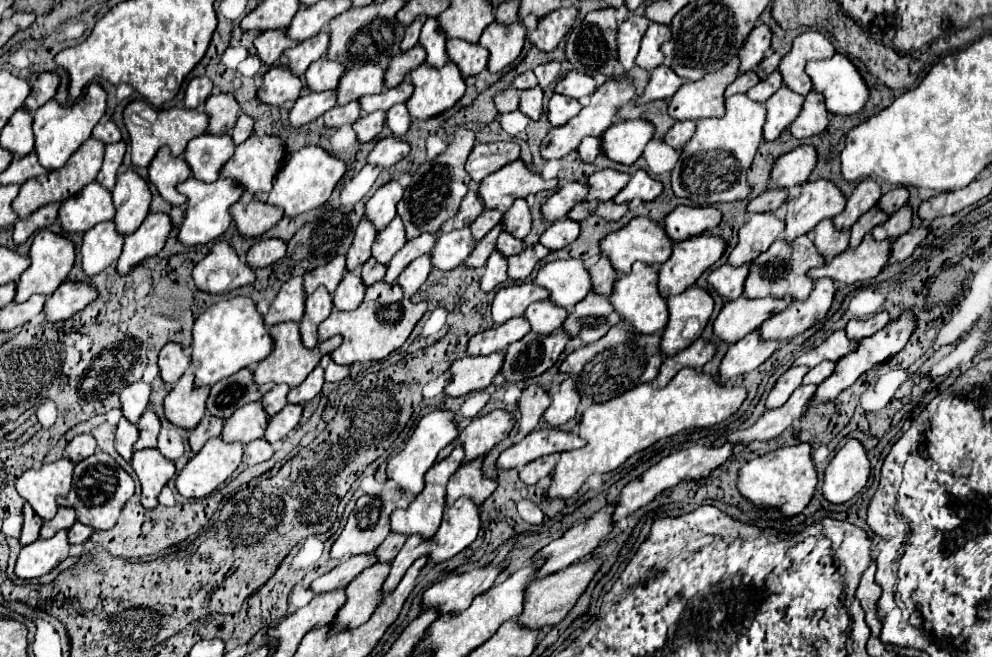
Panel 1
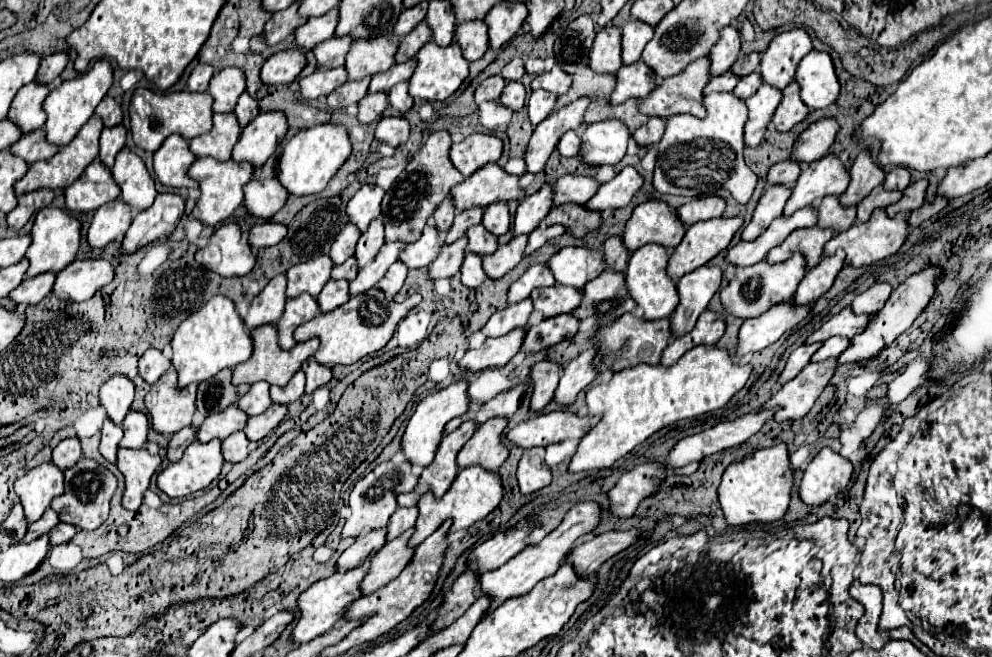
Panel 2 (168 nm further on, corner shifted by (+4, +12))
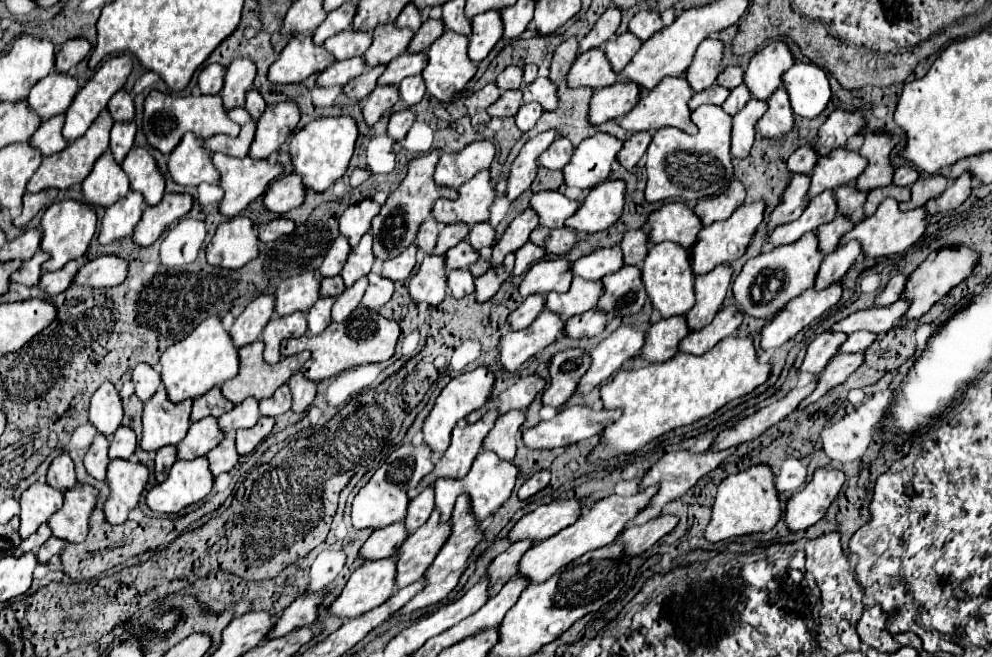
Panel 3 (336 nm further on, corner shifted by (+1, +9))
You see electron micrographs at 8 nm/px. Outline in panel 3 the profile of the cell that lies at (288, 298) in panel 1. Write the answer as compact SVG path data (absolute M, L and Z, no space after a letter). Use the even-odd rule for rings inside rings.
M261 295L255 301L251 301L245 307L245 311L235 319L229 333L231 333L231 341L237 349L247 343L253 343L261 337L263 327L267 325L267 321L273 315L273 305L275 305L273 295Z

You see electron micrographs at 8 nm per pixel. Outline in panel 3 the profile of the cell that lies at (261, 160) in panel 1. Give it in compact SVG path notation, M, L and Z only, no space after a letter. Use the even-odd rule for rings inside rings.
M295 101L269 105L257 121L257 135L249 155L253 159L267 159L285 143L285 139L291 135L297 123L299 123L299 107Z

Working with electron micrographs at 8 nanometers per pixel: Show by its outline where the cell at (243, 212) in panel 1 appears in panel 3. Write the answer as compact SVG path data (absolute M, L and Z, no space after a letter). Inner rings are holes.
M297 173L275 181L263 197L265 207L277 215L283 215L305 201L305 185Z

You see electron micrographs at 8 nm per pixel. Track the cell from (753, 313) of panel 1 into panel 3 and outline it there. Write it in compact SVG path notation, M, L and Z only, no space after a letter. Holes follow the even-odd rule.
M807 233L797 243L775 247L749 259L733 283L733 295L741 311L751 317L765 317L767 313L777 313L791 299L799 297L805 289L813 287L815 275L823 261L823 253L819 251L817 243L817 235Z

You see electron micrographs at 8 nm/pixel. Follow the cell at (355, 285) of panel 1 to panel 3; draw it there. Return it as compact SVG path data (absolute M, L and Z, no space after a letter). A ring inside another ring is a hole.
M335 297L331 299L319 299L311 311L307 311L307 337L319 335L329 323L331 323L331 307L335 303Z

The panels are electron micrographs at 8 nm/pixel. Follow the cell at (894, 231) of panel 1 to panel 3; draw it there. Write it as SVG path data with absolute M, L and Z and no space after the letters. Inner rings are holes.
M933 175L933 177L919 177L913 185L911 185L911 201L909 203L901 203L903 211L909 209L917 209L923 207L929 199L941 195L945 191L947 179L943 175Z

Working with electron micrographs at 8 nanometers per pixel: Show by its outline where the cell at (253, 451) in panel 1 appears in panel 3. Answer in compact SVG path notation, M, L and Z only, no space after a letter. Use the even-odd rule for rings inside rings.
M227 435L217 447L213 447L207 453L207 461L209 461L209 471L213 477L217 477L219 473L227 473L231 471L237 463L239 463L239 455L235 451L235 435Z

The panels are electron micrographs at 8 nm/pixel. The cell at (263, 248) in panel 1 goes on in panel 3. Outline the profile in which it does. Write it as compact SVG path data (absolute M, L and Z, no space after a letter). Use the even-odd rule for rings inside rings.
M277 217L265 225L259 227L259 239L263 243L269 243L269 241L275 241L283 235L289 235L291 231L295 229L295 223L291 219L285 219L285 217Z

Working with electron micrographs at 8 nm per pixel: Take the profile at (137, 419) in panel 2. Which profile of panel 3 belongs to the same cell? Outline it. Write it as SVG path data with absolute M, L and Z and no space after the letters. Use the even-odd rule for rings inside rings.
M119 427L113 433L111 445L109 445L109 457L111 459L129 459L135 451L135 445L137 445L137 437L135 437L133 429Z

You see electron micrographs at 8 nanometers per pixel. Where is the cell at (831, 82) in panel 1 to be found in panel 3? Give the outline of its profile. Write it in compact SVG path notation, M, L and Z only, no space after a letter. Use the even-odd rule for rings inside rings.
M795 63L783 73L781 81L787 89L791 109L799 117L817 117L831 99L827 73L813 63Z

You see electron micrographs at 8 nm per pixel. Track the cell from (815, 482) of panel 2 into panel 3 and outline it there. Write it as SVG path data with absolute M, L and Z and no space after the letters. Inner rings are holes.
M825 467L817 469L809 485L805 485L805 489L787 499L783 515L787 529L793 533L805 531L819 519L823 519L827 507L833 503L843 483L845 483L843 471Z

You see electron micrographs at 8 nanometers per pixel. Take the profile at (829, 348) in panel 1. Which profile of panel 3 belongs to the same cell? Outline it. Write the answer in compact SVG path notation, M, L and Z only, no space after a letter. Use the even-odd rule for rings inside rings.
M899 299L893 305L887 307L871 307L871 309L863 309L857 313L851 313L849 317L845 317L843 321L835 323L831 329L833 331L843 331L847 335L855 333L855 331L889 331L891 327L895 327L899 323L899 319L907 313L909 309L909 301Z

